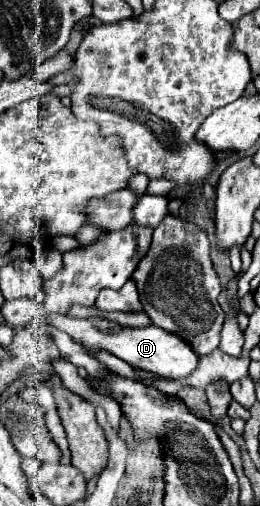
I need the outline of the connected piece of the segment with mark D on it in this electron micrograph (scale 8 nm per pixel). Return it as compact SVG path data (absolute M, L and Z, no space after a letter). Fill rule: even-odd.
M50 315L50 323L68 333L72 337L72 341L84 345L88 351L96 353L96 351L108 351L112 355L116 355L118 359L126 361L130 367L134 369L142 369L154 375L162 375L162 377L172 377L172 379L180 379L190 375L196 365L198 365L198 355L190 349L190 345L186 341L182 341L180 337L148 325L148 327L118 327L112 329L108 333L100 331L96 325L92 325L88 319L78 319L78 317L68 317L68 315Z

